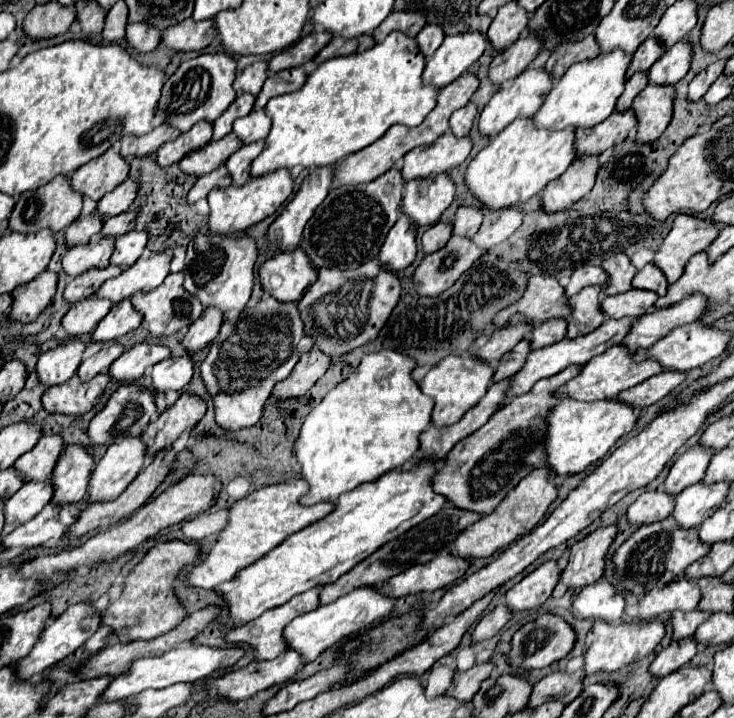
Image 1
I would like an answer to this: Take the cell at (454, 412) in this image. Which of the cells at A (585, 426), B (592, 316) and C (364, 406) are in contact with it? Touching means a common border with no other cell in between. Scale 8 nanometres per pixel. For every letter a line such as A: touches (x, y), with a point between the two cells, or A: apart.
A: apart
B: apart
C: touches (430, 398)

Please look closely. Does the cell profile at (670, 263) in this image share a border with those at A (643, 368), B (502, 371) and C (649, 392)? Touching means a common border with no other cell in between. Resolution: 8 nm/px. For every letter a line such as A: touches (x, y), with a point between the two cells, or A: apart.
A: apart
B: apart
C: apart

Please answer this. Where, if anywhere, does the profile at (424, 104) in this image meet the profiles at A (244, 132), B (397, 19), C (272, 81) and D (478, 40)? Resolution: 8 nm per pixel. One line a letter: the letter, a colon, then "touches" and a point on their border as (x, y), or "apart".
A: touches (271, 122)
B: touches (399, 31)
C: touches (287, 92)
D: touches (422, 78)

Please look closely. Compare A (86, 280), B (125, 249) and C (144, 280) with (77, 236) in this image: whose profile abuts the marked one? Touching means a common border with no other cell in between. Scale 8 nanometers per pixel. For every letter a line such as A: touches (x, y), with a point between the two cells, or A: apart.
A: apart
B: apart
C: apart

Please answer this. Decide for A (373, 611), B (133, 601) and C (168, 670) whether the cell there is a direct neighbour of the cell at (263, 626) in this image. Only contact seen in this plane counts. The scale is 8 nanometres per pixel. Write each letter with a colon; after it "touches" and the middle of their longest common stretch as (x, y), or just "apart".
A: touches (292, 620)
B: apart
C: touches (239, 645)

